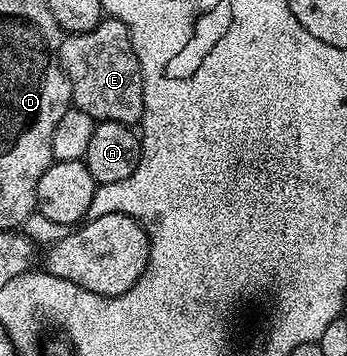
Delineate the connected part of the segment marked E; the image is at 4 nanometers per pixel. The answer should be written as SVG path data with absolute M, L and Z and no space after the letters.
M101 19L88 32L65 35L60 42L60 65L70 82L72 103L97 122L113 120L136 126L144 115L144 79L134 54L130 30L121 20Z

